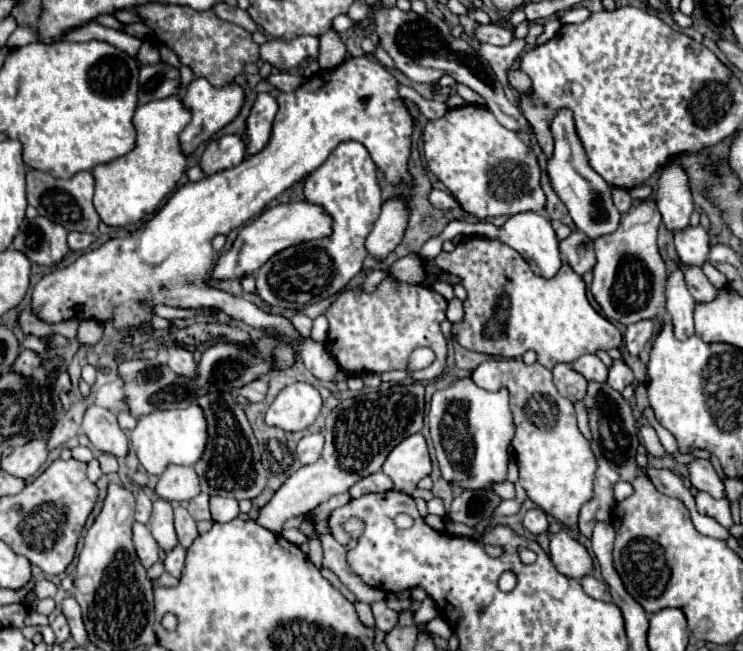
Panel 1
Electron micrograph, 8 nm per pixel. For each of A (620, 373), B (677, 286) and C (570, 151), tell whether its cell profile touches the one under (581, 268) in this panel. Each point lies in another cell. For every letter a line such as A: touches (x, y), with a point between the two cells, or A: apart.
A: apart
B: apart
C: touches (585, 234)

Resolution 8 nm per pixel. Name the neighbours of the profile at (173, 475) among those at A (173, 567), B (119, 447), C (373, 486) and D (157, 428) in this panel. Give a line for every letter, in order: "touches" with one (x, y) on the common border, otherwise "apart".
A: apart
B: apart
C: apart
D: touches (172, 465)

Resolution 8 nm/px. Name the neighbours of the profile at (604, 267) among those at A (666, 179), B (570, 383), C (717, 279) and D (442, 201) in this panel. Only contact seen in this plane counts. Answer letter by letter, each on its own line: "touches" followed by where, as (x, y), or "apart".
A: touches (657, 210)
B: apart
C: apart
D: apart

